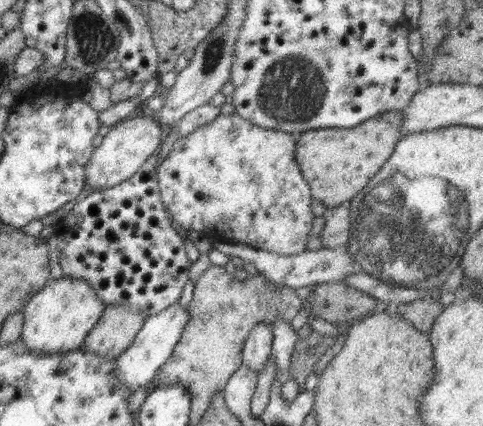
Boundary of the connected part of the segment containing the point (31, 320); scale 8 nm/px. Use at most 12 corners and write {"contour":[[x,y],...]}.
{"contour":[[50,279],[24,305],[34,353],[83,347],[105,305],[88,281]]}

